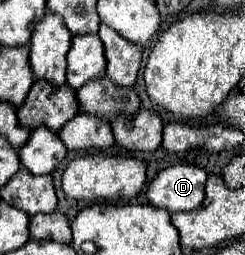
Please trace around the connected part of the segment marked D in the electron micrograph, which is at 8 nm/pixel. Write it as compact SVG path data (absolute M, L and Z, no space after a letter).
M175 164L161 170L147 188L147 198L153 206L173 212L197 208L205 198L207 172L191 164Z

